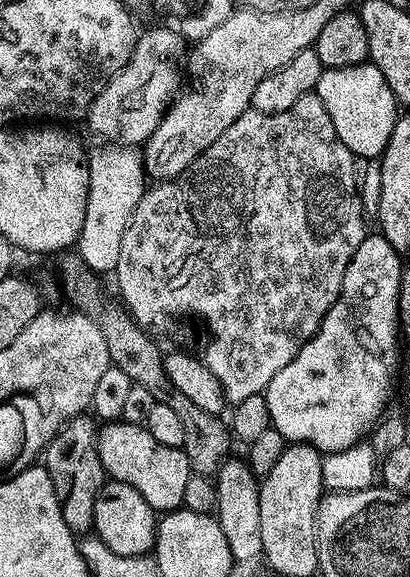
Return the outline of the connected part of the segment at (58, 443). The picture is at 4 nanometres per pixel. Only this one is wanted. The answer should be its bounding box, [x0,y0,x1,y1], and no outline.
[43,415,107,535]

